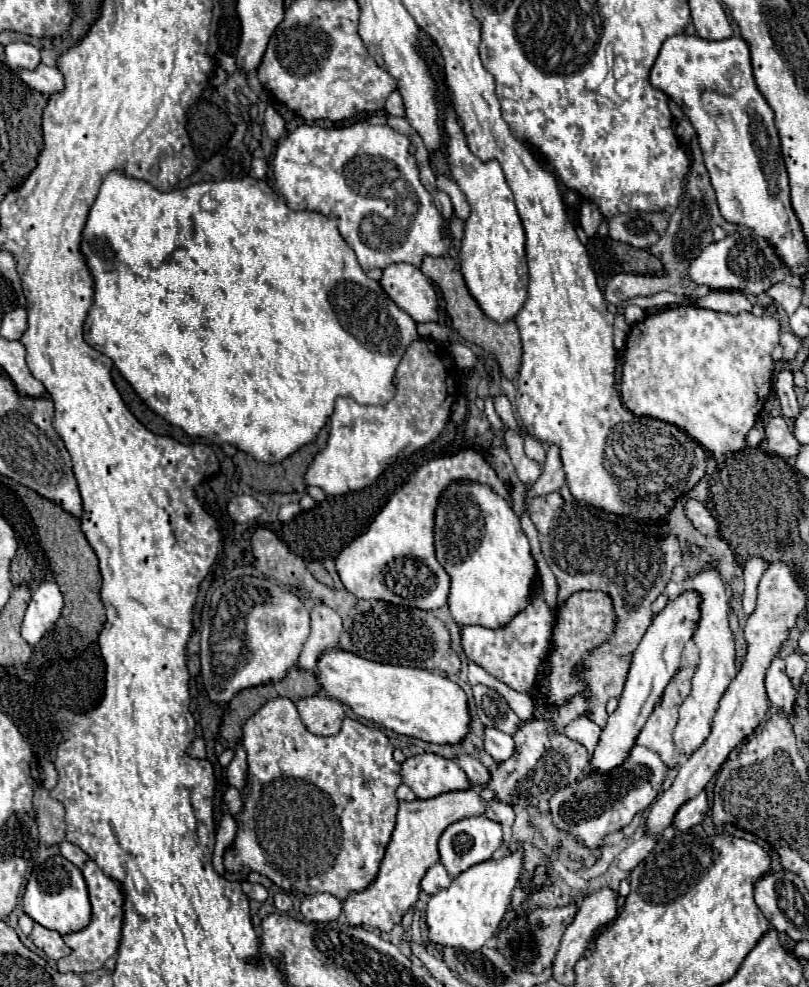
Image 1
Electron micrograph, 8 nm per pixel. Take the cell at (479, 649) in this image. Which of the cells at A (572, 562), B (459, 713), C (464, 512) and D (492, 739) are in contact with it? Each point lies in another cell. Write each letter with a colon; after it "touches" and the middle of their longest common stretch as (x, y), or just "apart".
A: touches (536, 675)
B: apart
C: touches (507, 622)
D: apart

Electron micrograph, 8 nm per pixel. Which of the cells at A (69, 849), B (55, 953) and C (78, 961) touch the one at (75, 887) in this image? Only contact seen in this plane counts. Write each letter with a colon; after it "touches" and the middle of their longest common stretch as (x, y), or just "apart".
A: touches (70, 861)
B: touches (49, 928)
C: touches (90, 905)

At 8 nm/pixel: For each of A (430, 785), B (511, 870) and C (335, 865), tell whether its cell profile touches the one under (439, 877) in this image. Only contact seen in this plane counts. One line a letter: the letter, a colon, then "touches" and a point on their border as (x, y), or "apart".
A: apart
B: touches (442, 888)
C: apart

